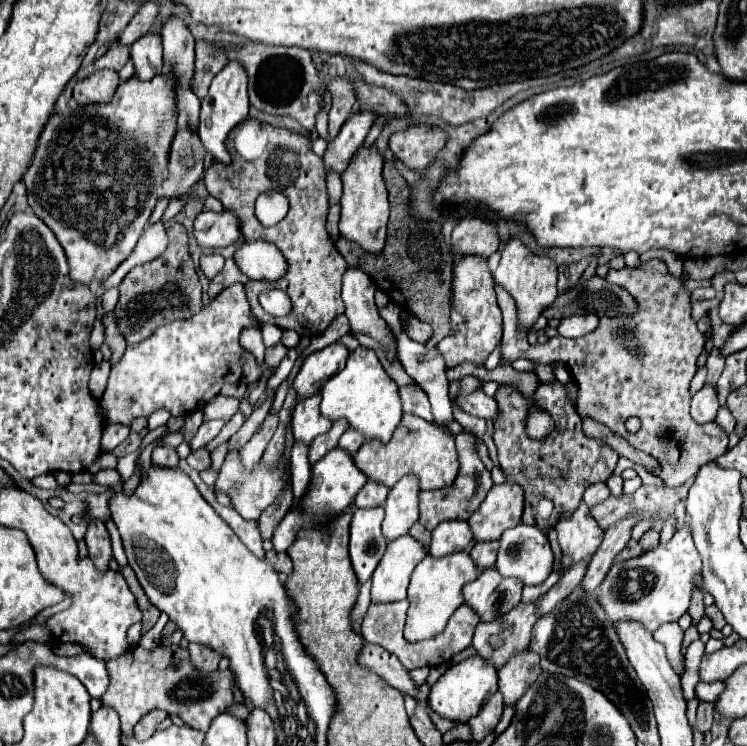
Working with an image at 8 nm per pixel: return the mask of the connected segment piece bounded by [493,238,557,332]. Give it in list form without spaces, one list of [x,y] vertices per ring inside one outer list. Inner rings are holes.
[[[517,238],[509,240],[505,244],[501,262],[499,262],[497,270],[493,272],[493,280],[495,280],[495,284],[505,288],[513,296],[513,300],[517,304],[517,322],[523,332],[529,332],[533,328],[533,324],[537,322],[537,318],[543,314],[543,310],[549,304],[553,304],[557,298],[557,266],[555,266],[555,262],[551,262],[549,258],[531,254]]]

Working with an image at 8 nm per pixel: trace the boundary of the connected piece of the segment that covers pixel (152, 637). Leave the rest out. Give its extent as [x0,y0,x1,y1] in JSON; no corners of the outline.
[139,613,169,651]

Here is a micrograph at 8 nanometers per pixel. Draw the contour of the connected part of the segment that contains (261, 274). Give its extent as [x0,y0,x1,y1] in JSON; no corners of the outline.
[235,240,287,282]

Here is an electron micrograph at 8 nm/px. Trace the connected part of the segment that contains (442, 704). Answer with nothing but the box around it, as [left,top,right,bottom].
[429,656,497,722]

